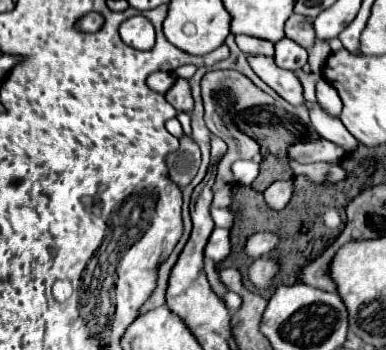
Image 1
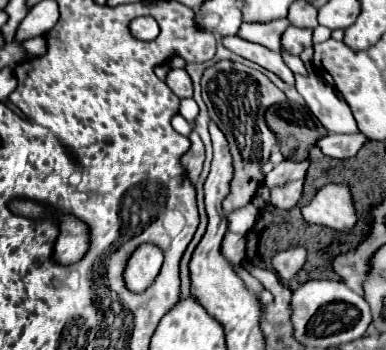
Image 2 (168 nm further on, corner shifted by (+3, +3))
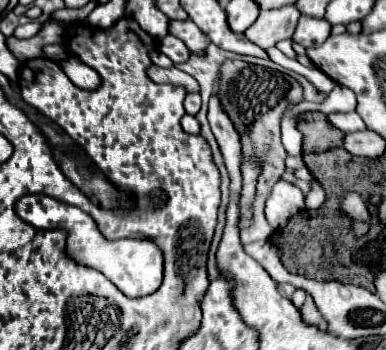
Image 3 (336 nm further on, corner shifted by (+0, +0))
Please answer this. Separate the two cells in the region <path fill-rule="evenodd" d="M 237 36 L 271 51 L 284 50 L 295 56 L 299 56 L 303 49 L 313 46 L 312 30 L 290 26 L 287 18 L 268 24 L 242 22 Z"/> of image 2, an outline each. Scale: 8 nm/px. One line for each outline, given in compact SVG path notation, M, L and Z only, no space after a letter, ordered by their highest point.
M287 18L268 24L245 23L239 27L237 36L250 43L258 43L271 51L282 52L281 37L285 29L290 27Z
M290 26L281 37L282 50L291 55L299 56L303 49L312 47L312 30Z

